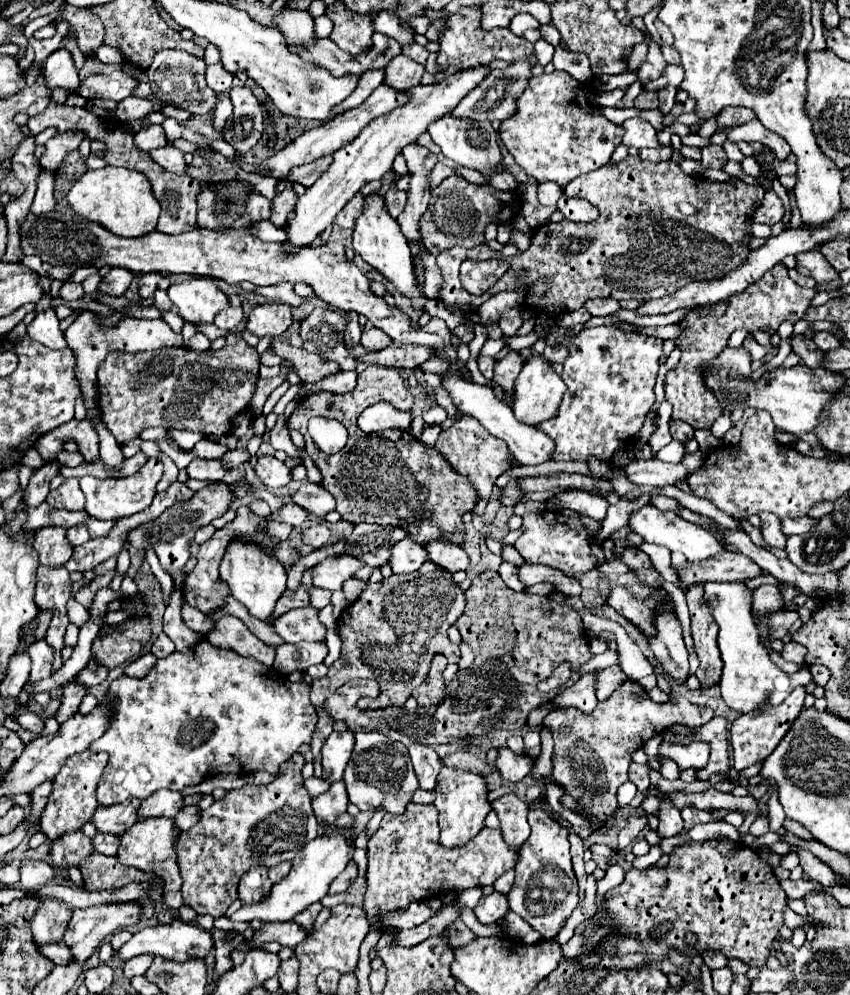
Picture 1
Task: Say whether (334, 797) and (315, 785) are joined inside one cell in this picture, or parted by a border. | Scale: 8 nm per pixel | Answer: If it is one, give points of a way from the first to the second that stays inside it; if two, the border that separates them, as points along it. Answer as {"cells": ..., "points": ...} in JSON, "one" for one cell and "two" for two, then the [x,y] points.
{"cells":"two","points":[[313,798],[328,791],[329,786],[331,786],[331,782]]}

